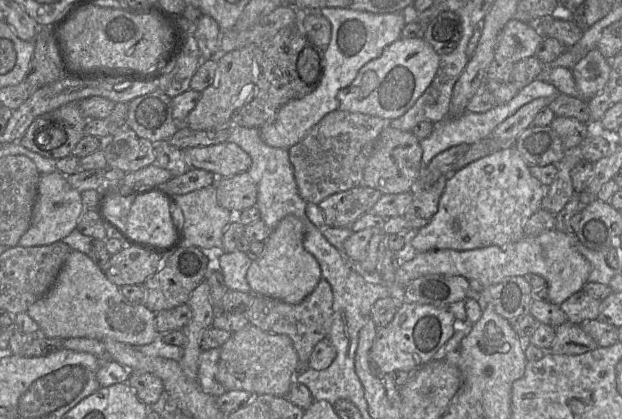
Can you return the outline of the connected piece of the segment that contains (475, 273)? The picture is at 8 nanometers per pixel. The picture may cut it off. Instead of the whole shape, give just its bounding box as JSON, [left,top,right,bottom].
[395,229,591,305]

